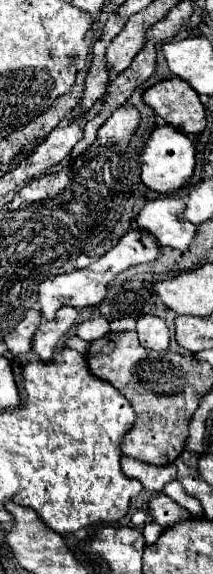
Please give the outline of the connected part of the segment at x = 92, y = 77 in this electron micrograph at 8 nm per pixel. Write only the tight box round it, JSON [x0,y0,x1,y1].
[77,39,109,117]

